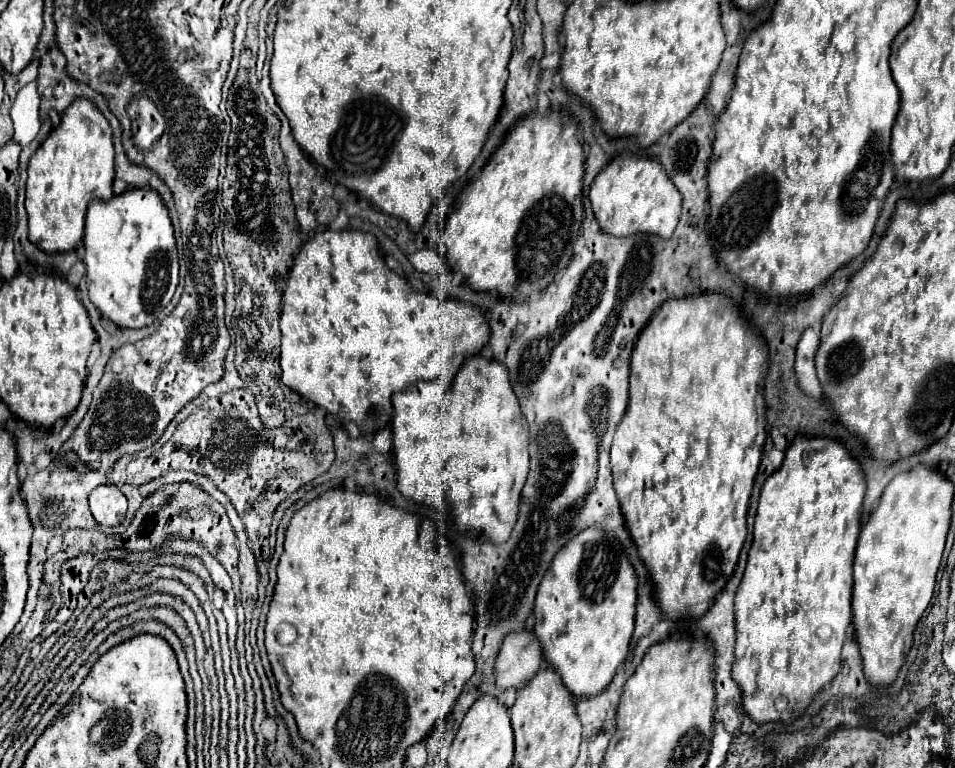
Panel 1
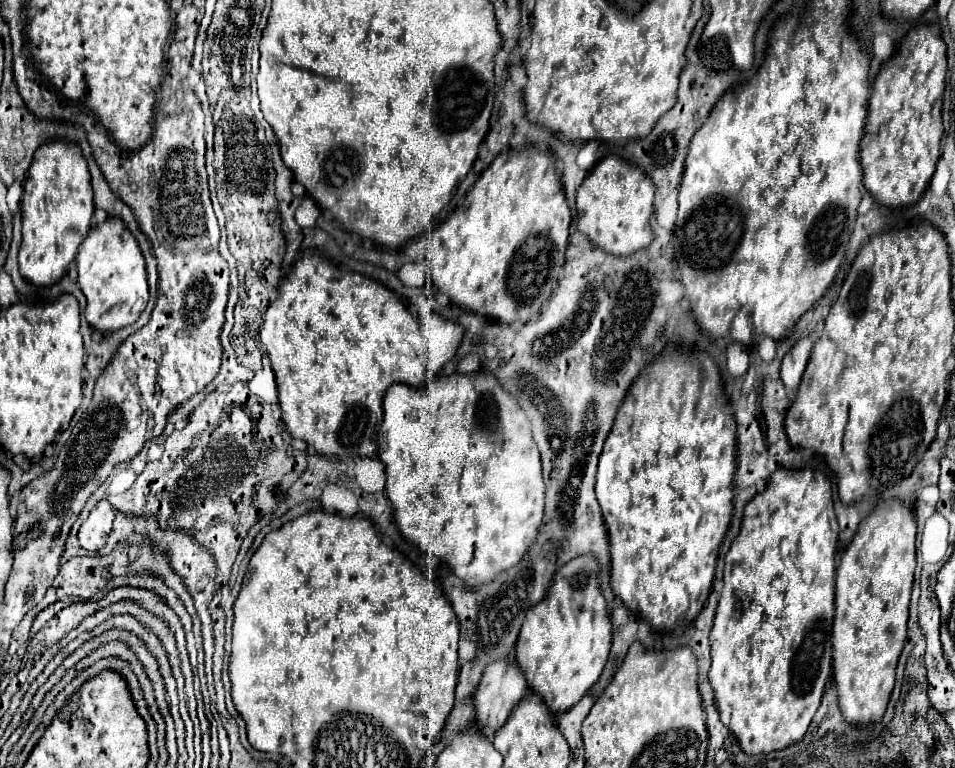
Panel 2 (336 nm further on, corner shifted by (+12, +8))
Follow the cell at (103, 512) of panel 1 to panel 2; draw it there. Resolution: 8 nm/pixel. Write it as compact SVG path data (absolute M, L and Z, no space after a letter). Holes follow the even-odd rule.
M100 501L90 511L88 519L80 525L80 531L78 531L80 545L86 551L98 551L98 549L102 549L102 545L106 543L108 533L112 529L114 517L116 517L116 511L112 509L112 505L108 501Z

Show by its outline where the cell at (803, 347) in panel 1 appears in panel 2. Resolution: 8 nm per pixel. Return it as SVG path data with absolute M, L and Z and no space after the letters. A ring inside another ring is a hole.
M802 337L784 355L782 367L780 367L780 379L782 379L782 383L784 383L786 389L792 389L792 391L798 389L800 379L802 379L802 373L806 369L806 361L810 357L810 349L812 349L810 337Z

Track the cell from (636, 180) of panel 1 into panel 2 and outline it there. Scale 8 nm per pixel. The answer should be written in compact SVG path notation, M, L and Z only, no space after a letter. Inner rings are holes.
M610 155L596 163L576 193L578 229L596 247L612 255L630 255L644 249L654 239L650 227L654 193L654 183L646 177L646 173L642 173L642 169L618 155Z

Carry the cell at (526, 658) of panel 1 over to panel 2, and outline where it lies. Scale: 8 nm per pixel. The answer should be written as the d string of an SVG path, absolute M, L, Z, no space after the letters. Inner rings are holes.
M508 659L490 663L482 673L482 681L480 681L476 697L474 697L476 719L480 725L480 731L490 737L498 727L502 727L504 721L508 719L510 711L524 697L524 691L526 691L526 677L522 677L522 669L518 669L516 663L510 663Z

